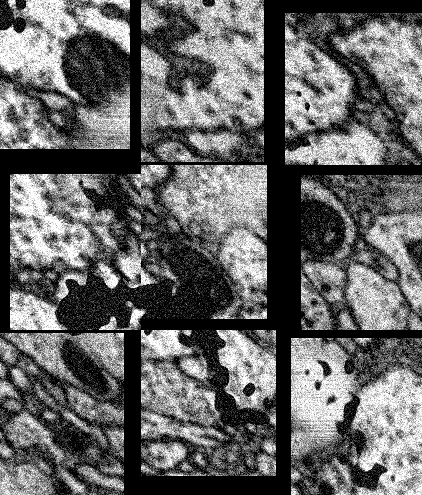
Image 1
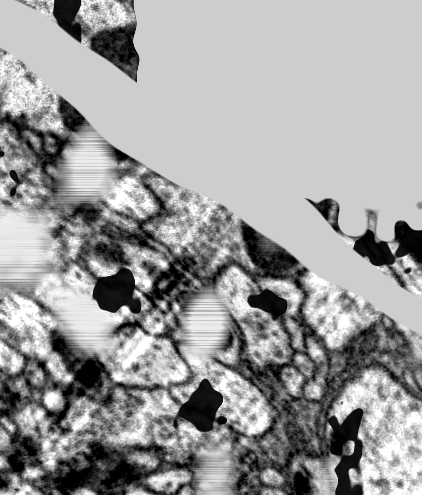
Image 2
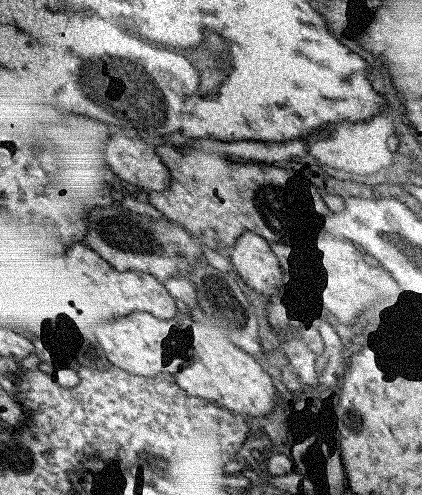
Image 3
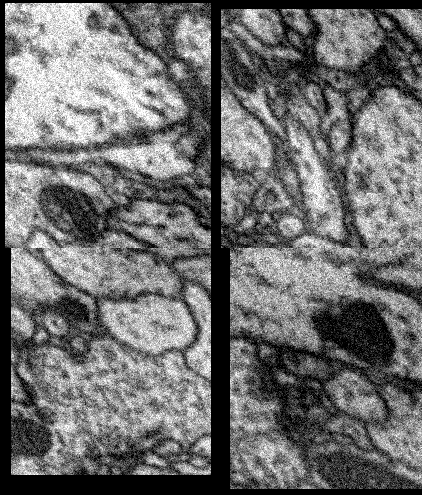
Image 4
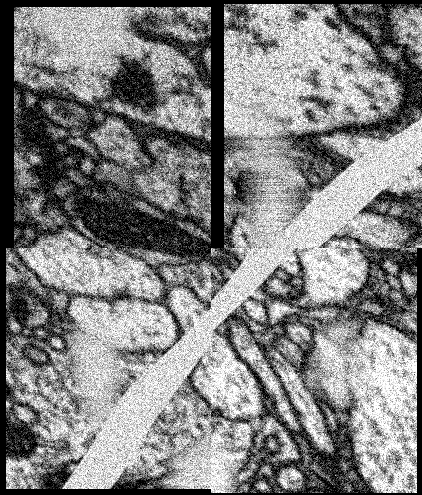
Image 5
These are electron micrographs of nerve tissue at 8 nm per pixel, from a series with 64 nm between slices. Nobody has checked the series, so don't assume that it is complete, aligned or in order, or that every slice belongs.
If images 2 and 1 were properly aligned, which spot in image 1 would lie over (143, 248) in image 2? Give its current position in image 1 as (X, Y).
(143, 214)

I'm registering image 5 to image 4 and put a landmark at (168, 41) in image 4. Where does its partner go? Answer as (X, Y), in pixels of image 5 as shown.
(374, 30)

